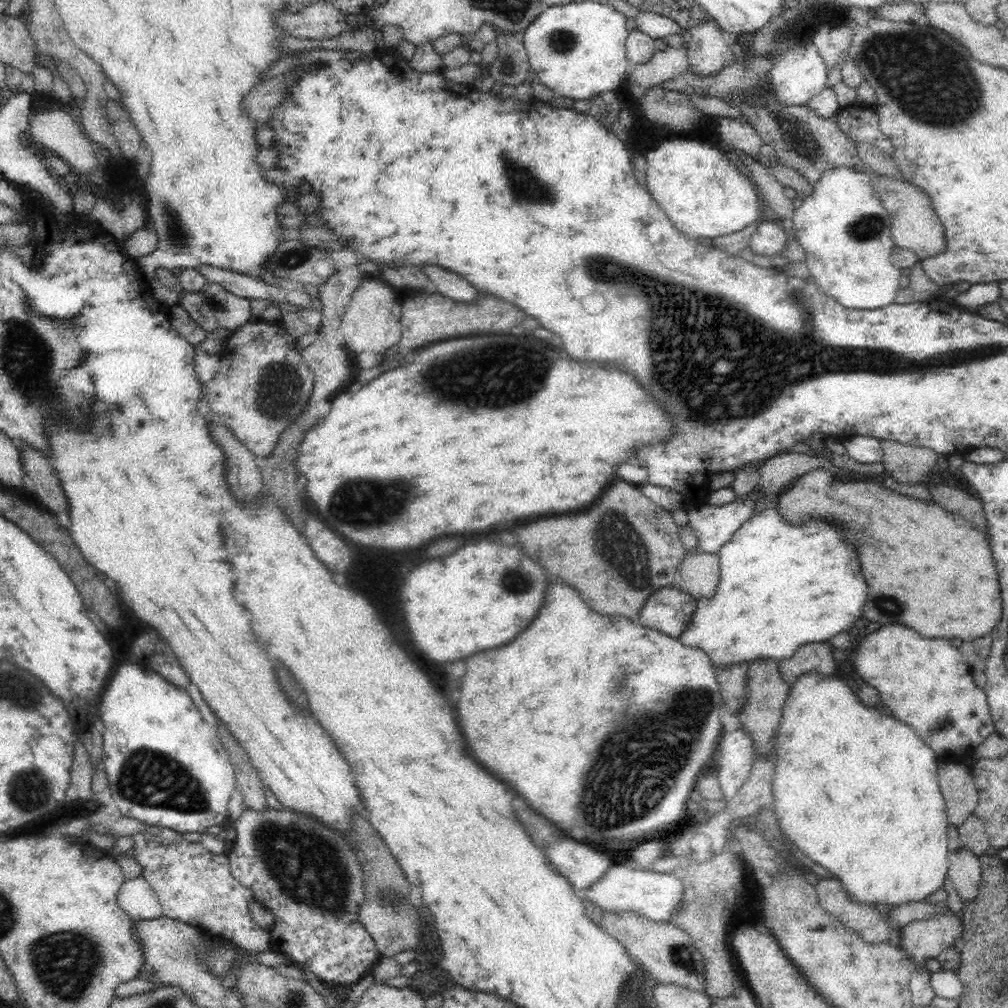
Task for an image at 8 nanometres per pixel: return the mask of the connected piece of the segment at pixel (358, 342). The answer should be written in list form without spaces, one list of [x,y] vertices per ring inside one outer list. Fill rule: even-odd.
[[[365,278],[356,287],[340,317],[339,332],[344,346],[355,354],[373,350],[378,356],[401,340],[401,324],[392,310],[396,306],[396,291],[392,284],[379,279]]]

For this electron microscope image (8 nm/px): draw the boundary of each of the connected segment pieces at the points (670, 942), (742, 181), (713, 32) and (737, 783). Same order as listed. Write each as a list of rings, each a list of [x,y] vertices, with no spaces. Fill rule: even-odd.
[[[612,912],[604,914],[602,928],[608,935],[618,939],[635,963],[650,972],[660,984],[674,983],[692,990],[703,990],[705,972],[702,954],[695,947],[694,939],[684,930],[670,923],[649,921],[636,913]]]
[[[696,140],[662,142],[646,158],[648,190],[672,224],[707,244],[714,238],[740,232],[763,220],[762,202],[753,181],[735,167],[723,149]]]
[[[714,20],[701,22],[689,30],[685,45],[691,72],[697,76],[711,76],[725,65],[724,52],[728,45],[722,34]]]
[[[741,730],[724,731],[718,742],[718,755],[720,760],[720,769],[716,773],[717,781],[720,787],[721,800],[730,802],[736,796],[736,792],[744,786],[748,780],[754,758],[751,743],[751,736],[746,736]]]

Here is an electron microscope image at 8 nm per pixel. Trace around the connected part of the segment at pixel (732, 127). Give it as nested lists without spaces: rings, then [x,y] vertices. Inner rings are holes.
[[[721,117],[718,120],[720,138],[728,146],[744,150],[751,157],[756,156],[763,145],[756,129],[746,120]]]

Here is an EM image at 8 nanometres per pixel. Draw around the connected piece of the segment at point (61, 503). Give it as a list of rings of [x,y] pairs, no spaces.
[[[26,443],[21,445],[17,447],[20,464],[24,474],[32,480],[35,498],[42,504],[48,504],[47,508],[50,508],[50,511],[66,510],[64,491],[47,457]]]

